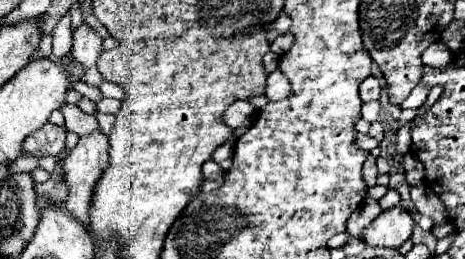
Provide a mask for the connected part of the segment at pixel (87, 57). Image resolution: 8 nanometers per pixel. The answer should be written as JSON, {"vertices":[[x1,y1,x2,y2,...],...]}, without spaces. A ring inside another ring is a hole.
{"vertices":[[81,23,81,27,73,29,73,57,85,65,85,73,83,73,83,81,87,85,101,85,103,77,97,71,97,59,103,53,103,45,101,45,101,37,95,33,95,29,91,29,87,23]]}

